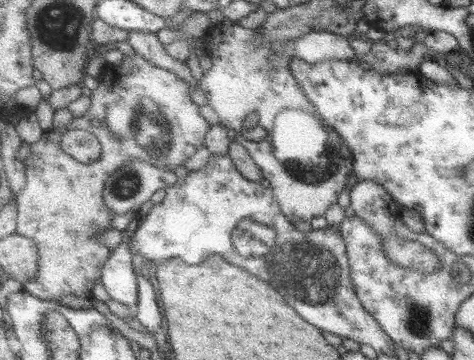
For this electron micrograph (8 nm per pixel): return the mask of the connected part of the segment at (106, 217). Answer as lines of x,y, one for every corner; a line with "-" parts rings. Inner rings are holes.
123,55
119,64
106,64
102,68
98,87
90,95
88,111
79,118
73,118
59,132
44,131
41,139
31,145
28,157
22,161
27,169
27,186
17,195
18,226
16,233
31,238
39,247
38,275
20,286
39,299
58,301
65,295
91,298
91,289
102,279
103,266
111,257
111,248
101,242
103,231
111,229
115,212
106,204
104,192
109,178
133,159
174,170
184,165
197,149
206,146
206,138
212,125
202,116
202,107
191,99
189,83
167,68
157,67
143,55
-
83,129
93,133
101,143
102,155
98,161
85,165
62,149
62,134
70,130

